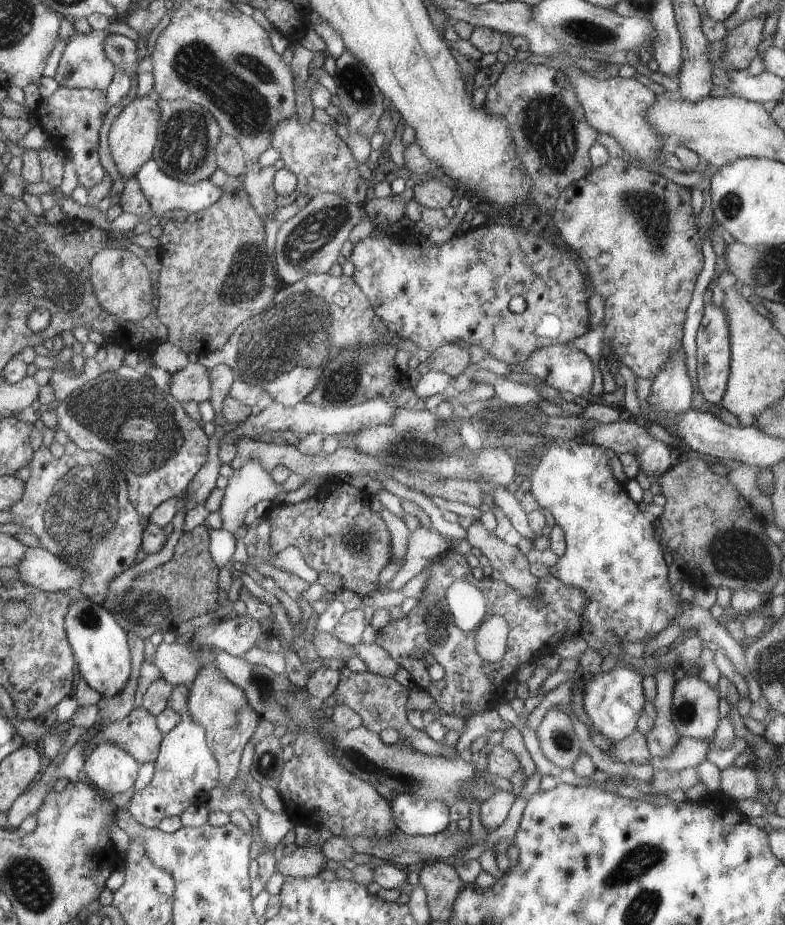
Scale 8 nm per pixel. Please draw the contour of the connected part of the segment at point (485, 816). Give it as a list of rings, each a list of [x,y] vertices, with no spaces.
[[[497,789],[492,796],[480,805],[480,823],[487,833],[491,833],[508,818],[508,813],[515,802],[516,796],[512,792]]]

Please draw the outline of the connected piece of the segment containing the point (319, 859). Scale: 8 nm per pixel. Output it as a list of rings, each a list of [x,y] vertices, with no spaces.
[[[313,845],[298,847],[291,854],[284,854],[276,867],[270,869],[271,872],[279,872],[286,877],[307,878],[310,876],[319,876],[322,869],[325,868],[326,856],[323,850]]]

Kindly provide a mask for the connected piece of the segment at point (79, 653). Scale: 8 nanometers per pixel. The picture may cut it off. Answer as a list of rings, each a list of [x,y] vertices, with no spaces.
[[[88,598],[75,600],[70,604],[69,613],[65,617],[65,633],[68,634],[70,645],[76,654],[78,672],[82,680],[101,697],[116,696],[126,686],[128,676],[132,672],[126,631],[116,622],[116,618],[112,618],[110,612],[106,612],[102,606],[96,606]]]

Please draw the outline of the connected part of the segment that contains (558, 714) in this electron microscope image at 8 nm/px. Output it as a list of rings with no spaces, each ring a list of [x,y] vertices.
[[[553,707],[535,731],[544,756],[560,769],[572,770],[582,748],[570,716]]]

